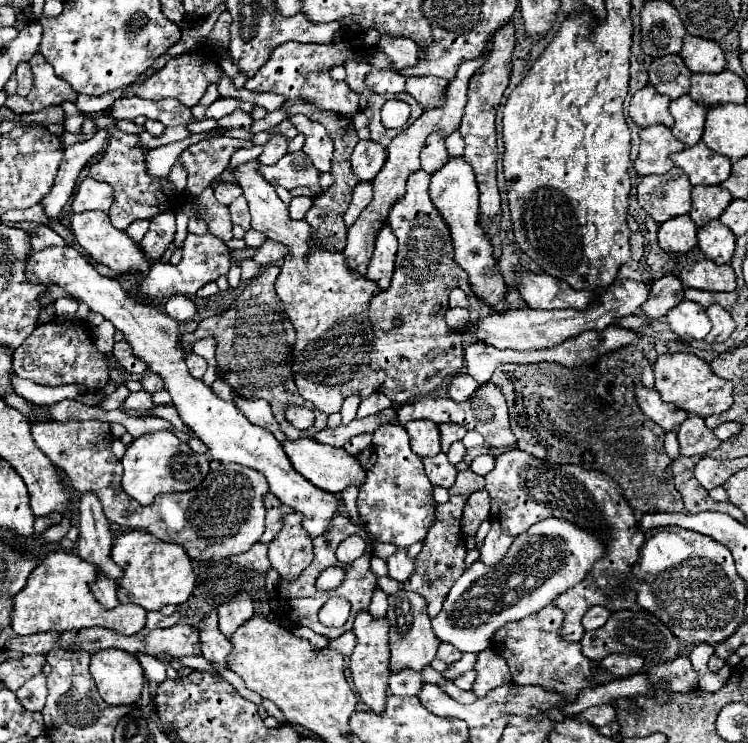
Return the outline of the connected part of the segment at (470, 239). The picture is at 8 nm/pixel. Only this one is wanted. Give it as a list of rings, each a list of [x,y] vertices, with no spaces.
[[[450,157],[438,171],[432,173],[428,191],[434,205],[438,207],[438,211],[442,213],[442,217],[450,227],[450,235],[454,241],[454,261],[462,265],[462,269],[466,269],[472,291],[476,293],[476,297],[492,305],[496,311],[502,311],[506,285],[502,283],[498,269],[494,269],[496,263],[492,257],[492,245],[484,237],[484,231],[478,223],[478,187],[476,187],[472,165],[468,165],[464,157]]]

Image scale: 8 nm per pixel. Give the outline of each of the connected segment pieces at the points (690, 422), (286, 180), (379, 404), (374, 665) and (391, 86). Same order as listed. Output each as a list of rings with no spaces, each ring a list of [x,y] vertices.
[[[690,415],[678,429],[678,443],[680,443],[680,453],[686,457],[694,455],[706,455],[712,449],[718,449],[722,441],[714,437],[712,429],[706,427],[704,419],[698,415]]]
[[[304,151],[286,153],[274,165],[260,163],[258,169],[270,185],[306,185],[314,191],[314,195],[322,193],[322,187],[318,183],[318,171],[314,169],[312,161],[306,157]]]
[[[378,391],[378,393],[374,393],[374,395],[366,397],[366,399],[360,403],[358,413],[356,413],[356,419],[364,419],[364,417],[368,417],[368,415],[376,415],[376,413],[384,411],[384,409],[386,409],[386,407],[390,407],[390,405],[392,405],[392,403],[390,403],[390,399],[388,399],[388,397],[384,397],[384,393],[382,393],[382,391]]]
[[[360,611],[354,619],[352,633],[356,635],[356,647],[350,655],[350,673],[354,679],[354,687],[360,699],[376,713],[382,713],[386,703],[386,687],[388,687],[388,621],[386,617],[374,619],[368,611]]]
[[[374,69],[366,77],[366,85],[374,93],[402,93],[406,89],[406,77],[390,69]]]

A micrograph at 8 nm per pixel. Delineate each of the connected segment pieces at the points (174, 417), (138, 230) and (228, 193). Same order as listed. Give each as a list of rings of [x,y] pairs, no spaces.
[[[160,405],[158,409],[154,409],[156,413],[156,417],[162,417],[162,419],[166,419],[166,421],[170,421],[178,431],[184,431],[186,435],[190,435],[190,437],[194,437],[194,433],[190,433],[190,429],[186,429],[186,425],[182,425],[182,421],[180,421],[180,417],[178,417],[178,411],[172,407],[172,405]]]
[[[134,221],[134,225],[128,225],[128,229],[126,229],[126,233],[134,239],[134,241],[142,241],[142,237],[146,235],[146,231],[148,231],[148,227],[150,227],[150,221]]]
[[[216,183],[214,195],[222,205],[230,205],[236,197],[242,195],[242,189],[240,185],[232,185],[232,183]]]

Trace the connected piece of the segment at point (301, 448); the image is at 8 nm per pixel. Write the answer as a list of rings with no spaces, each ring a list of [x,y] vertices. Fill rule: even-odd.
[[[302,437],[302,439],[286,439],[282,443],[284,447],[284,453],[288,455],[288,459],[292,461],[294,469],[304,475],[310,483],[314,483],[316,487],[324,489],[324,491],[330,491],[330,493],[340,493],[344,491],[348,485],[362,485],[364,483],[364,475],[366,471],[362,469],[362,465],[356,461],[354,455],[346,453],[344,449],[336,449],[332,445],[324,445],[324,443],[318,443],[316,439],[312,437]]]

